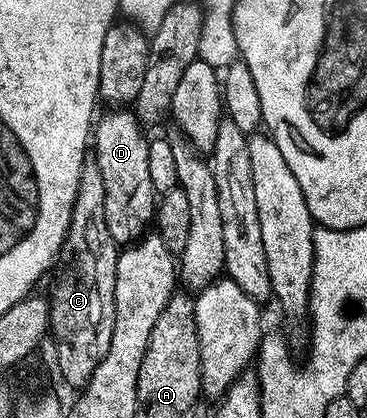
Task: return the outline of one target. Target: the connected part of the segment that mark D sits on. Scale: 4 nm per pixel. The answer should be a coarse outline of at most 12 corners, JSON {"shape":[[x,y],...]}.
{"shape":[[129,109],[91,128],[105,224],[128,245],[155,215],[149,139]]}

